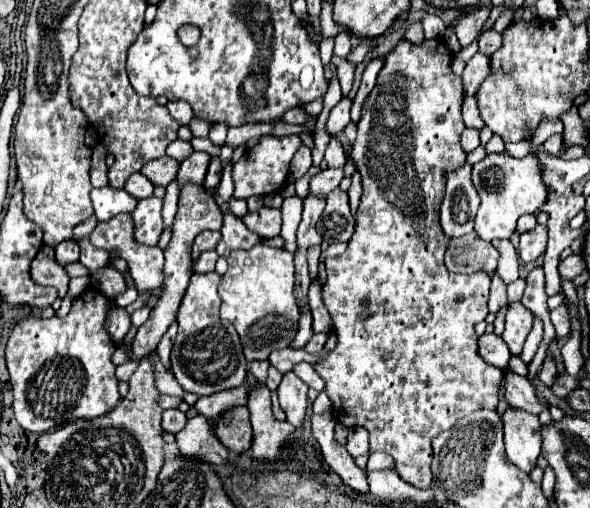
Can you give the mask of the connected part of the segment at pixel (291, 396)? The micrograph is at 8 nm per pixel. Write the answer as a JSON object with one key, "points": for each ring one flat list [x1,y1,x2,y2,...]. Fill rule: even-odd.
{"points":[[289,372,283,376,277,394,279,394,279,404,287,416,287,422,293,424,295,428,301,428,307,410,307,384,293,372]]}

